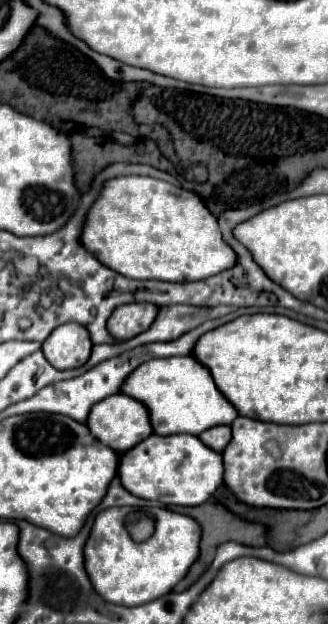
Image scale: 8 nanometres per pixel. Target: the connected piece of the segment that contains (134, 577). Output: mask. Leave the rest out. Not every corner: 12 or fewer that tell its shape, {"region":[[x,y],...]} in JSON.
{"region":[[128,507],[96,515],[84,567],[96,593],[144,605],[198,557],[200,525],[154,509],[130,541]]}

